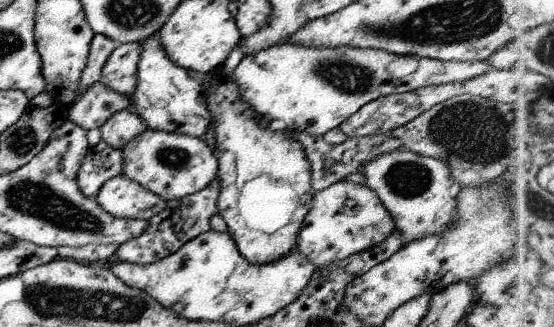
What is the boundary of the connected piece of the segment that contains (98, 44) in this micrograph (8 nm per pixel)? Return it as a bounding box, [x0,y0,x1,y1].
[74,34,118,102]

